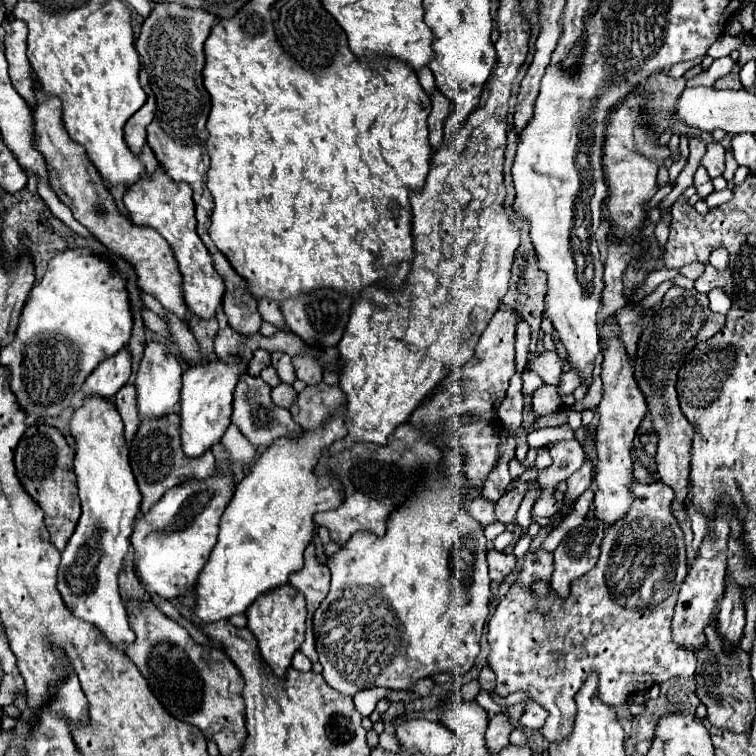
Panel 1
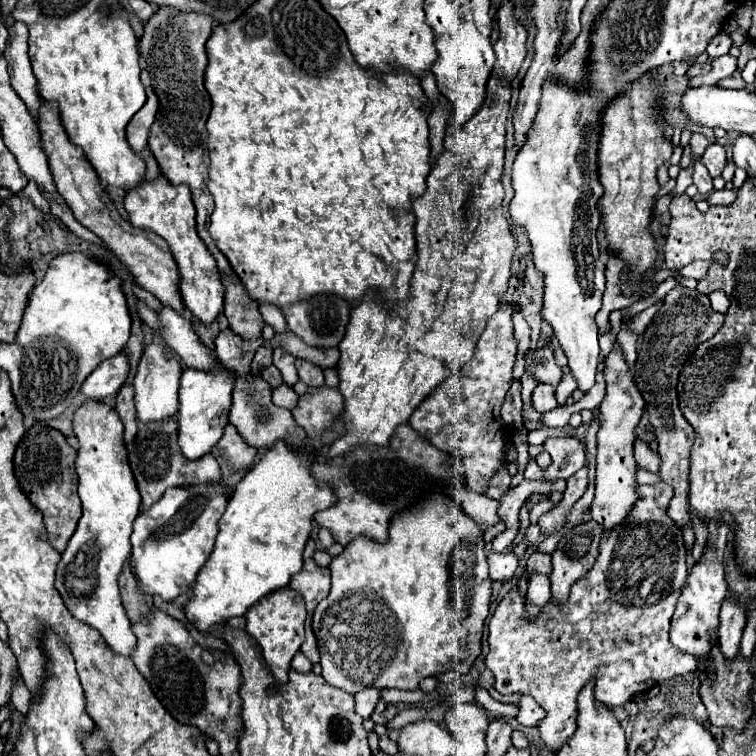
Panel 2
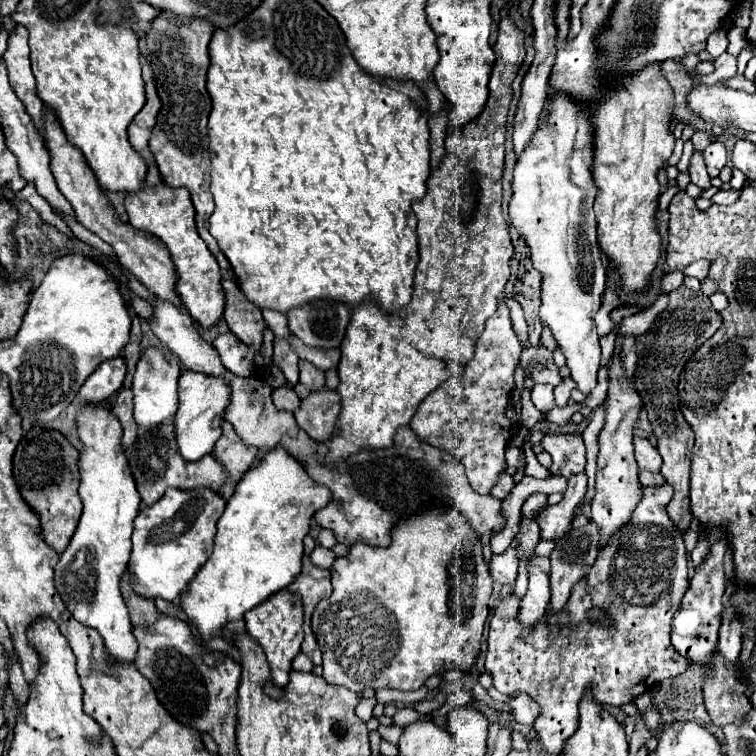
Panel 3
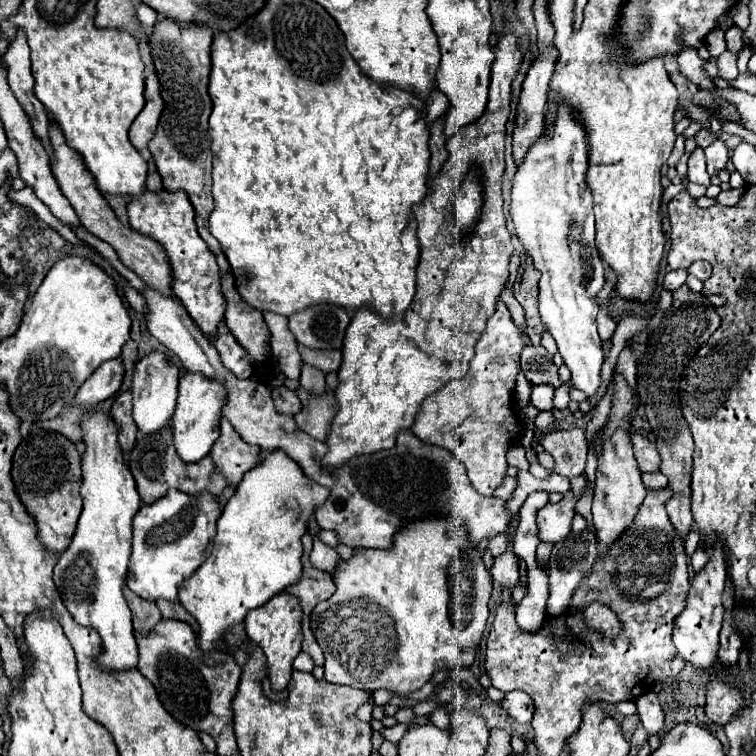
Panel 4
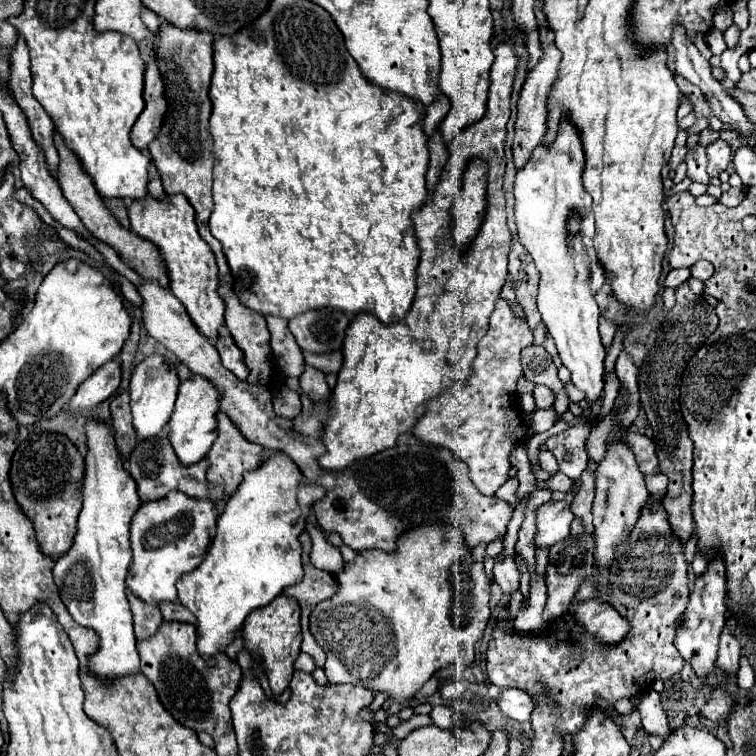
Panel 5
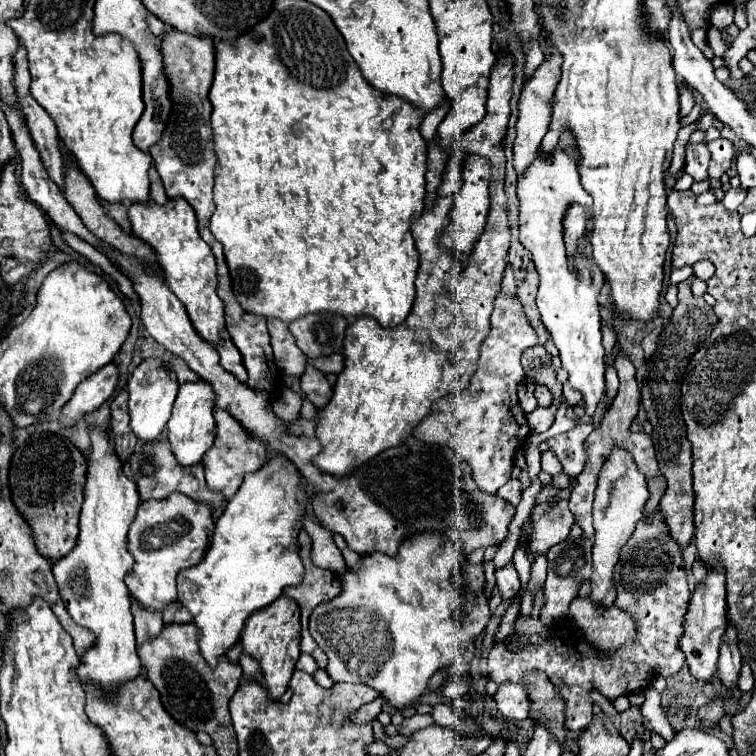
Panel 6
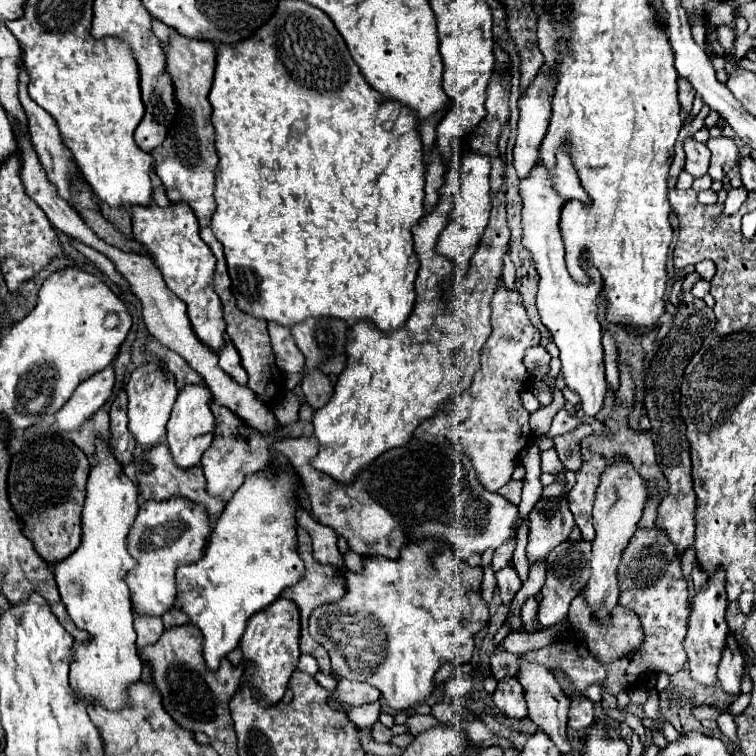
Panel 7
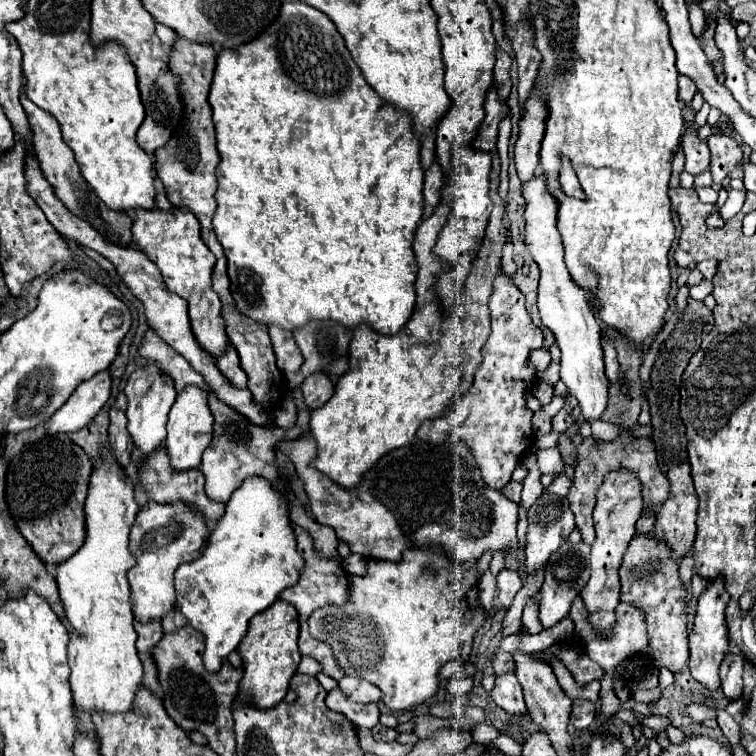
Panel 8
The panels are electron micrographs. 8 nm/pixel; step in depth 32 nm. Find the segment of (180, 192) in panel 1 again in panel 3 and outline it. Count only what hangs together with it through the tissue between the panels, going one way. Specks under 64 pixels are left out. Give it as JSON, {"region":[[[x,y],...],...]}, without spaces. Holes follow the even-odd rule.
{"region":[[[162,180],[156,186],[142,186],[134,196],[126,196],[126,212],[130,224],[142,232],[150,232],[158,236],[170,250],[170,256],[176,264],[178,282],[176,292],[184,304],[184,308],[192,314],[192,318],[204,328],[214,326],[224,314],[224,290],[220,284],[220,270],[216,258],[210,254],[208,246],[196,232],[194,224],[194,206],[190,200],[190,192],[186,188],[170,188]]]}

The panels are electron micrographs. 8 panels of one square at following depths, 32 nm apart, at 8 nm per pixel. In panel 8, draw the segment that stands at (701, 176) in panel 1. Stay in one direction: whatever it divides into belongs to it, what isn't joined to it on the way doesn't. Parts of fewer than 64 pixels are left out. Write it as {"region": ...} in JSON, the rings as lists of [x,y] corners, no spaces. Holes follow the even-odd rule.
{"region":[[[684,108],[684,120],[688,128],[688,132],[682,136],[682,150],[686,154],[686,172],[690,172],[692,176],[698,176],[710,164],[710,150],[704,140],[698,140],[696,136],[698,132],[692,130],[692,120],[694,120],[692,108]]]}

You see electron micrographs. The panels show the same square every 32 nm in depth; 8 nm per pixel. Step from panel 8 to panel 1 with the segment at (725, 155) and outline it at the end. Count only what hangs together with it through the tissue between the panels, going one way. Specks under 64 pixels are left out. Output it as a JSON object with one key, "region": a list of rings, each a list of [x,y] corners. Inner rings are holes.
{"region":[[[712,142],[706,146],[706,154],[702,156],[702,166],[706,168],[708,176],[710,178],[716,178],[716,176],[722,176],[724,172],[724,146],[720,142]]]}

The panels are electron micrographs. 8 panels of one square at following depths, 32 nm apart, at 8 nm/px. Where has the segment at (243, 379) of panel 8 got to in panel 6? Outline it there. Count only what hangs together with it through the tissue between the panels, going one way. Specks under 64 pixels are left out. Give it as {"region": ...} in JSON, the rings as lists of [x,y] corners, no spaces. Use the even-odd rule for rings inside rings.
{"region":[[[222,338],[216,344],[216,350],[220,354],[222,368],[226,368],[228,372],[232,372],[240,382],[247,382],[248,373],[246,368],[244,368],[244,364],[242,364],[242,354],[234,346],[234,342],[230,338]]]}

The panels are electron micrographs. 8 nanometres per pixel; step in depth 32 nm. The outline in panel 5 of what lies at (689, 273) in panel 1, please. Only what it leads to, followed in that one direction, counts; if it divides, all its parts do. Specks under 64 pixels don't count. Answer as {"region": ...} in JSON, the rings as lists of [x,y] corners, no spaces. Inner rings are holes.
{"region":[[[700,260],[700,262],[696,262],[696,264],[690,268],[690,272],[692,272],[692,276],[696,276],[698,280],[706,282],[706,280],[712,276],[714,266],[712,266],[710,262],[706,262],[706,260]]]}

